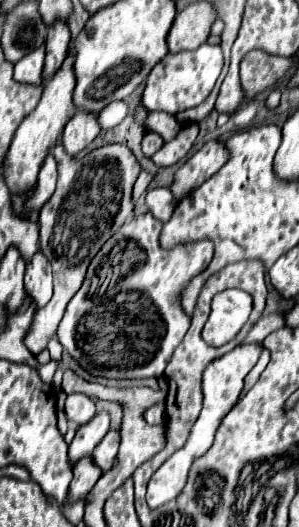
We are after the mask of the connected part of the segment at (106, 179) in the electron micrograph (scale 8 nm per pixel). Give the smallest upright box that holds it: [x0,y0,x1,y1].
[26,144,140,356]

